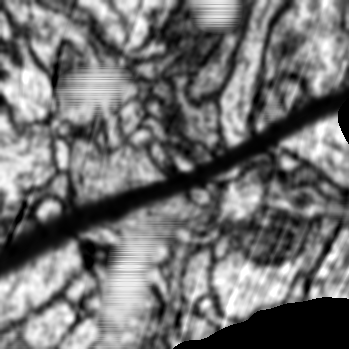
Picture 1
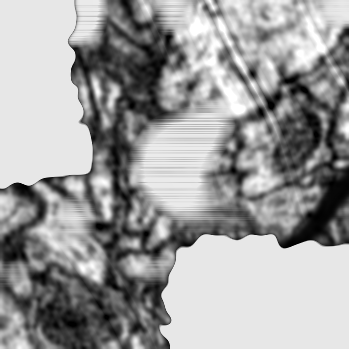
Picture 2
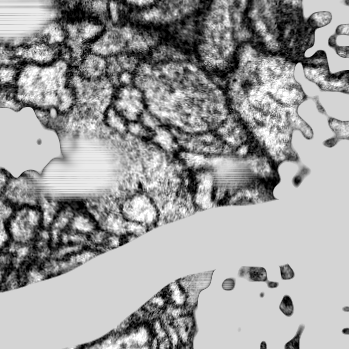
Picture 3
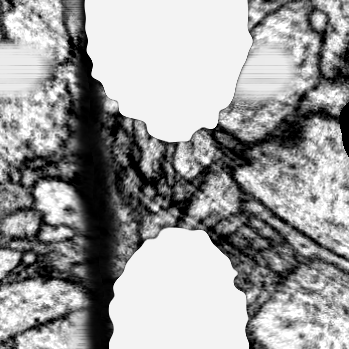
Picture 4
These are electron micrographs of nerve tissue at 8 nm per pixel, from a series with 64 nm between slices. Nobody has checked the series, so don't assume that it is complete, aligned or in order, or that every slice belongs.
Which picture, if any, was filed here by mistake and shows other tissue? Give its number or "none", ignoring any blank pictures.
none

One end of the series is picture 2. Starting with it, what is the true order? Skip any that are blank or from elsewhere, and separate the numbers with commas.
2, 4, 1, 3

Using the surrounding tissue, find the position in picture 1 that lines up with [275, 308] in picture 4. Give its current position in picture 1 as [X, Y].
[321, 264]

